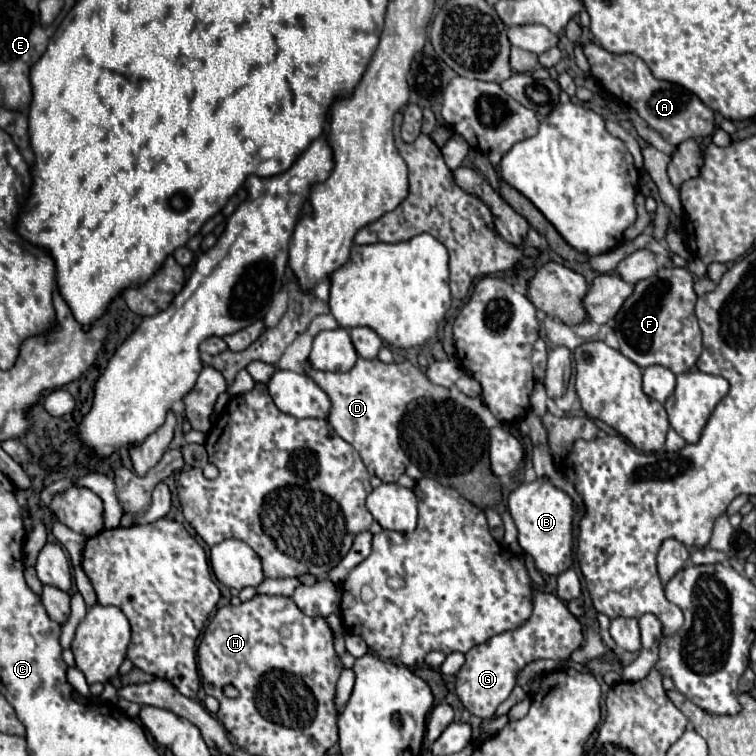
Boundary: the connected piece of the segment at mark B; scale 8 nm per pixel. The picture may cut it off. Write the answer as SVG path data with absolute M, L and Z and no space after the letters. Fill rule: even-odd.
M539 478L531 484L523 484L509 494L509 514L519 526L519 544L533 556L537 570L545 574L561 574L573 564L573 502L555 488L547 478Z

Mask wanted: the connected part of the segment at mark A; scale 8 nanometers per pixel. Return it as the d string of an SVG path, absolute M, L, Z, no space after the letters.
M583 44L583 54L589 60L591 66L591 76L613 96L617 96L621 102L629 104L631 108L637 110L637 114L651 126L655 128L669 144L679 146L683 140L689 138L705 138L713 134L715 130L715 116L709 106L705 106L693 92L685 90L679 84L657 80L647 64L633 56L633 54L611 54L603 50L597 44Z

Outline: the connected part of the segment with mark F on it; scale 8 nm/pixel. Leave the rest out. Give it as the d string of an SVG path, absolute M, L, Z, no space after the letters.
M659 268L655 276L639 280L615 316L619 350L639 368L659 364L675 374L689 372L701 356L701 330L693 310L695 302L693 274L687 268Z

